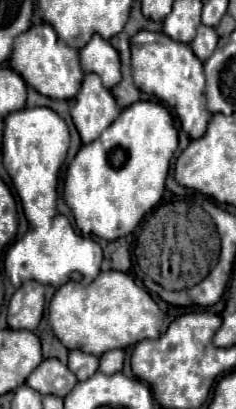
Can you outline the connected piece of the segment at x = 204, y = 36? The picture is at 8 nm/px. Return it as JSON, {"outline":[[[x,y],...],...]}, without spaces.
{"outline":[[[199,25],[199,31],[195,35],[195,39],[191,41],[191,49],[195,51],[195,55],[205,61],[207,55],[211,55],[211,51],[215,51],[217,47],[217,41],[219,41],[219,35],[213,27],[207,27],[207,25]]]}

